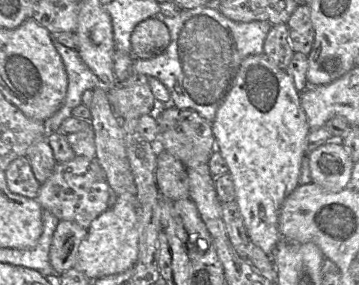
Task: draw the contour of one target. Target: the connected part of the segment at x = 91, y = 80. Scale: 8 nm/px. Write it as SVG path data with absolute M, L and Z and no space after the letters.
M56 40L54 47L62 58L68 76L68 88L61 107L46 121L46 133L60 132L60 125L71 117L72 110L82 104L82 96L86 90L93 90L101 86L101 81L96 77L80 58L77 50L70 49Z

